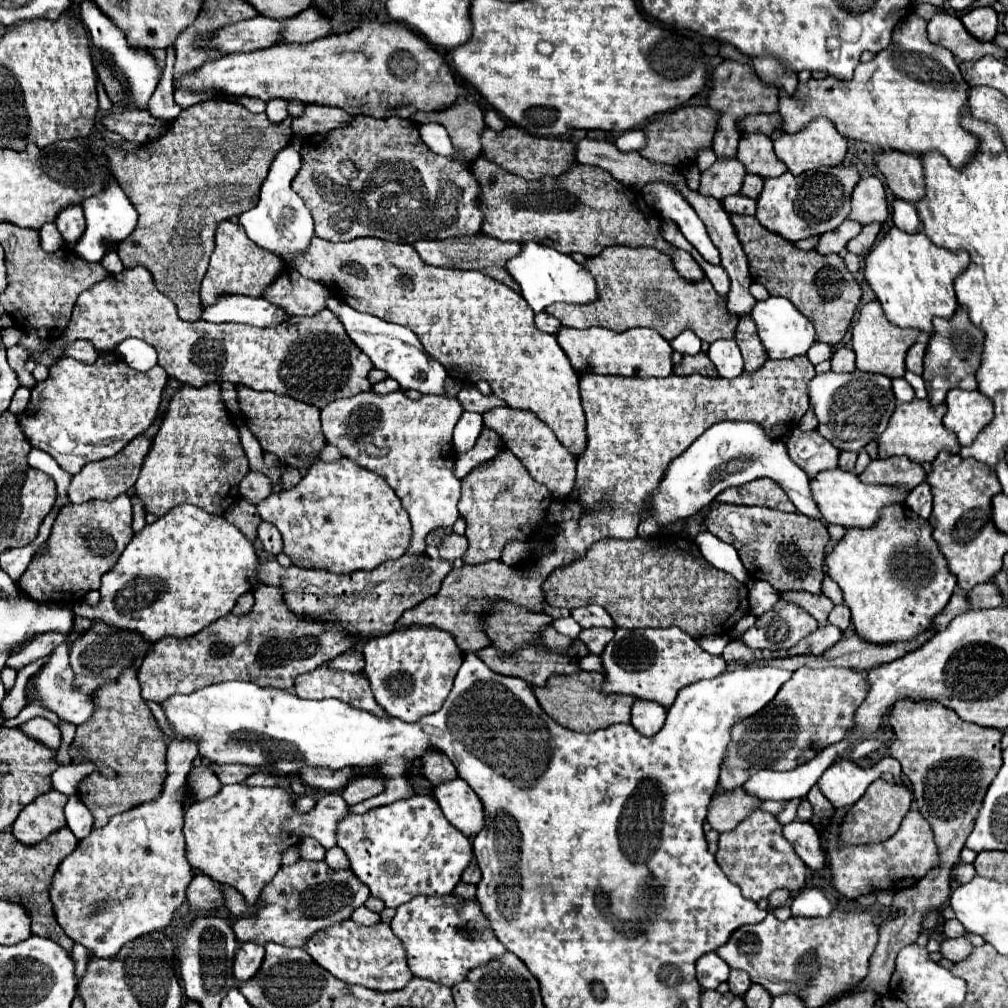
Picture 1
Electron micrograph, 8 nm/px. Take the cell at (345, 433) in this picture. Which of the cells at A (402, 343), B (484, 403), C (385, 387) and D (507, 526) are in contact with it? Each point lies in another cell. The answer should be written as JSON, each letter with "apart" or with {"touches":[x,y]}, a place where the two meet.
{"A":{"touches":[433,394]},"B":{"touches":[460,403]},"C":{"touches":[383,394]},"D":{"touches":[457,498]}}

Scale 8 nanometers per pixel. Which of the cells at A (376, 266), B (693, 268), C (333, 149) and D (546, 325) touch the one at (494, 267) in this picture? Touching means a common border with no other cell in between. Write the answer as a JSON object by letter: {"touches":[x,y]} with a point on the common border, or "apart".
{"A":{"touches":[463,269]},"B":{"touches":[498,239]},"C":{"touches":[446,238]},"D":"apart"}

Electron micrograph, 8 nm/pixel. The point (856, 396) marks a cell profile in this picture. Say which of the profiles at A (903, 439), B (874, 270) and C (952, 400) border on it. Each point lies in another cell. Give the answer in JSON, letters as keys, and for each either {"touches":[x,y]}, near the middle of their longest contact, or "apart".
{"A":{"touches":[888,421]},"B":"apart","C":"apart"}

